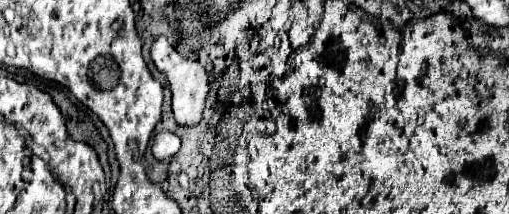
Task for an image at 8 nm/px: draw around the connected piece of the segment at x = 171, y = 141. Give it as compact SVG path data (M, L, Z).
M169 131L159 133L153 141L153 147L151 147L155 159L169 159L177 153L177 149L179 149L179 137Z

